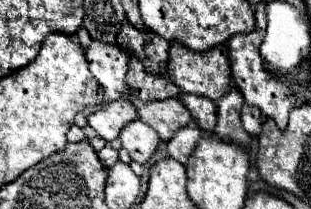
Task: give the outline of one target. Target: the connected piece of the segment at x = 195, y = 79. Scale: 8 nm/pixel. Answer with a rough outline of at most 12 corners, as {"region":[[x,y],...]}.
{"region":[[170,45],[168,77],[182,93],[218,101],[232,85],[224,45]]}

